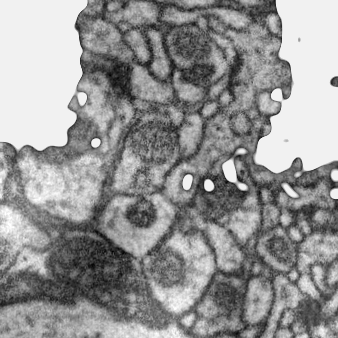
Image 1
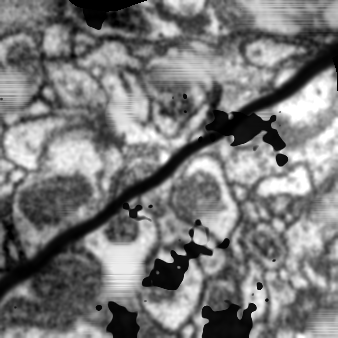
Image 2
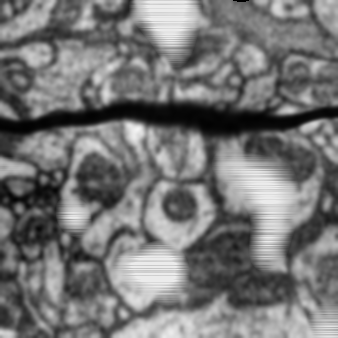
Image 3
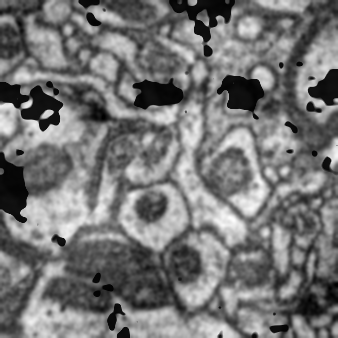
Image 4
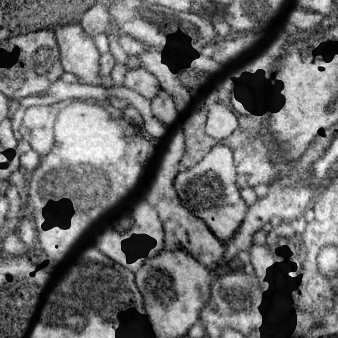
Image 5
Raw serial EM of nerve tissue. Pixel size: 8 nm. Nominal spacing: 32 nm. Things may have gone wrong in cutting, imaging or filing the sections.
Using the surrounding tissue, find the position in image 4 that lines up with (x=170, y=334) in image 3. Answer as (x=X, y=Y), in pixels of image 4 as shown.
(x=168, y=330)

